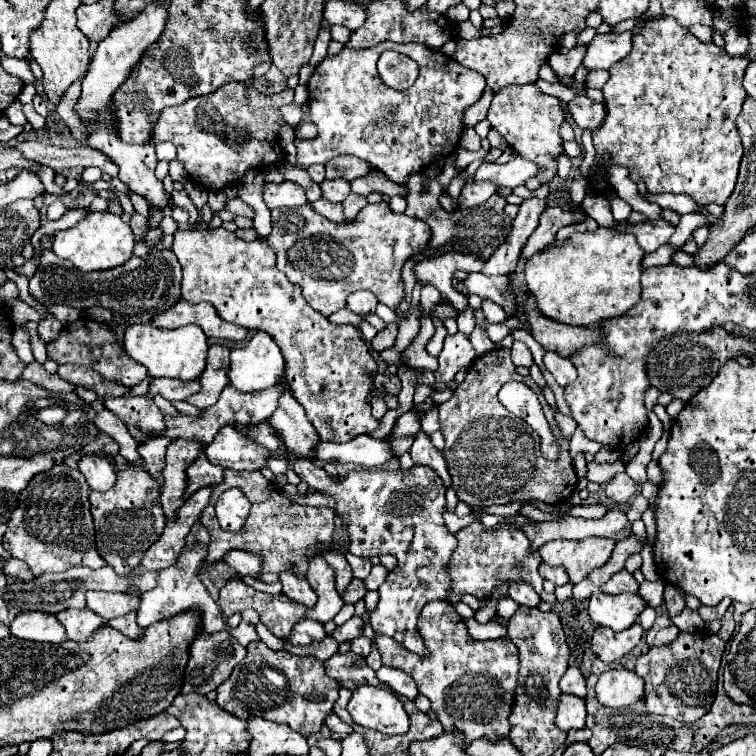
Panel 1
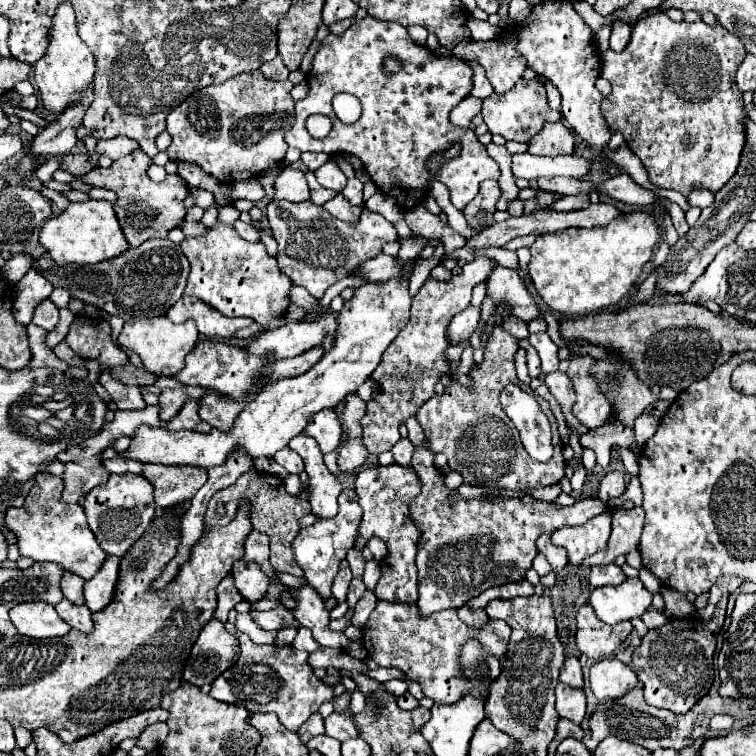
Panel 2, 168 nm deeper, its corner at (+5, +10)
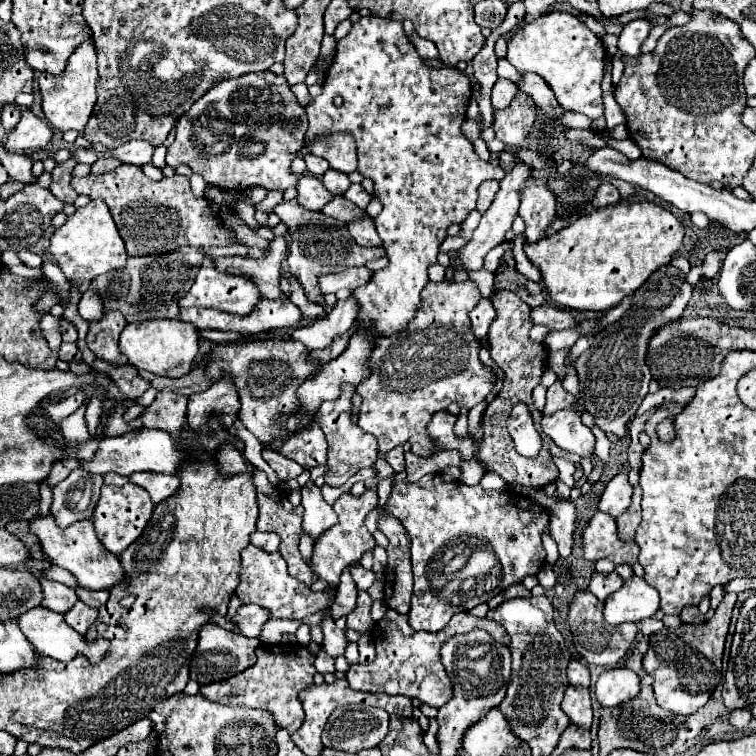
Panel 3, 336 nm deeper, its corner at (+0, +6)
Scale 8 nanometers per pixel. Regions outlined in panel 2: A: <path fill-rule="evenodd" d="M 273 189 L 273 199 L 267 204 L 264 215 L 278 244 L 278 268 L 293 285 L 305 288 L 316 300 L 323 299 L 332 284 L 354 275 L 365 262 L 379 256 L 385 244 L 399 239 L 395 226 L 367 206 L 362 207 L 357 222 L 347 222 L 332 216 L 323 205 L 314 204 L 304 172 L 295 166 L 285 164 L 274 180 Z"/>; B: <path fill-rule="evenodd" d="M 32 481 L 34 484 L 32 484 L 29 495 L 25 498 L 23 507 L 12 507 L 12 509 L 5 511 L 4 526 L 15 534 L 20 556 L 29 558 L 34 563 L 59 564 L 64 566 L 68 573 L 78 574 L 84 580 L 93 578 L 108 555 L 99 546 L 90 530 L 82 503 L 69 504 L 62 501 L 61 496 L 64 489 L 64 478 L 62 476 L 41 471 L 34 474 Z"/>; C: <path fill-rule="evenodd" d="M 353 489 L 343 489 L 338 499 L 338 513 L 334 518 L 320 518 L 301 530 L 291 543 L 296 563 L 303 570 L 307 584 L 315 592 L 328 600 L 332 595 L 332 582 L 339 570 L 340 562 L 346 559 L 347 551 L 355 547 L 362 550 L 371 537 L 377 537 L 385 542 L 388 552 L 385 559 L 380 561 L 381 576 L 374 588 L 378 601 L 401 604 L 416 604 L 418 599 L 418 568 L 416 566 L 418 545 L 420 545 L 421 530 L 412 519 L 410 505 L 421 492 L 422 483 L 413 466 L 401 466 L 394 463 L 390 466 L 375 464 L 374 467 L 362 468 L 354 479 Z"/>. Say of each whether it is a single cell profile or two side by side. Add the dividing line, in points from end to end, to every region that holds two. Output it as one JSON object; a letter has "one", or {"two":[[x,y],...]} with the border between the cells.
{"A":{"two":[[273,199],[283,198],[295,202],[310,199]]},"B":"one","C":{"two":[[353,488],[361,508],[361,517],[353,546]]}}

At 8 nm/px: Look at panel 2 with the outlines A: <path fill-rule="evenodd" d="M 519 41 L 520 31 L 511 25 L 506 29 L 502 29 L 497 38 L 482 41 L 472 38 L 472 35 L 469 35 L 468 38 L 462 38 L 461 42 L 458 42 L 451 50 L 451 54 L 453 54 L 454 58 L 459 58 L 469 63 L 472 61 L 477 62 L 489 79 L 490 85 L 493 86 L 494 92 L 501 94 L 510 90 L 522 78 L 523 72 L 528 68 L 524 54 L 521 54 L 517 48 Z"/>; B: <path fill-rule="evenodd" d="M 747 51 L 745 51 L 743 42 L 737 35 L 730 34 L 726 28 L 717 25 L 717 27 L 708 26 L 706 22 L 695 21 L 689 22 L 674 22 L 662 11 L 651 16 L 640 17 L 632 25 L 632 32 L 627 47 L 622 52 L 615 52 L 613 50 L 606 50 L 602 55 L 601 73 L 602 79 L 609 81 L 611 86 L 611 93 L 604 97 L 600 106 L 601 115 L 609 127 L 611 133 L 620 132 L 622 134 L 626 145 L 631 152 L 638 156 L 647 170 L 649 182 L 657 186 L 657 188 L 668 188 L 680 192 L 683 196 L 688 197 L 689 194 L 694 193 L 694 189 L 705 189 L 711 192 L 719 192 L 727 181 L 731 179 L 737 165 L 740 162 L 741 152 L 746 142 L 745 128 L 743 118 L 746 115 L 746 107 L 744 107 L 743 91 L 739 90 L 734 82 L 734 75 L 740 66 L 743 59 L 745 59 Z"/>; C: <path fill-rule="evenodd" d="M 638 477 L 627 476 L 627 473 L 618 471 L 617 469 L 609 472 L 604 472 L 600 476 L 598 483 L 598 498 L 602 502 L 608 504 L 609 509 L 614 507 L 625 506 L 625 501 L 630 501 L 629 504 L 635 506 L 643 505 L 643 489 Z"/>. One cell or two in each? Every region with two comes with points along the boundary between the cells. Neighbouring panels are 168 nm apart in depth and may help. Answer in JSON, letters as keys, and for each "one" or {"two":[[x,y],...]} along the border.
{"A":"one","B":"one","C":{"two":[[628,477],[627,485],[622,493],[615,498],[610,498],[606,502]]}}

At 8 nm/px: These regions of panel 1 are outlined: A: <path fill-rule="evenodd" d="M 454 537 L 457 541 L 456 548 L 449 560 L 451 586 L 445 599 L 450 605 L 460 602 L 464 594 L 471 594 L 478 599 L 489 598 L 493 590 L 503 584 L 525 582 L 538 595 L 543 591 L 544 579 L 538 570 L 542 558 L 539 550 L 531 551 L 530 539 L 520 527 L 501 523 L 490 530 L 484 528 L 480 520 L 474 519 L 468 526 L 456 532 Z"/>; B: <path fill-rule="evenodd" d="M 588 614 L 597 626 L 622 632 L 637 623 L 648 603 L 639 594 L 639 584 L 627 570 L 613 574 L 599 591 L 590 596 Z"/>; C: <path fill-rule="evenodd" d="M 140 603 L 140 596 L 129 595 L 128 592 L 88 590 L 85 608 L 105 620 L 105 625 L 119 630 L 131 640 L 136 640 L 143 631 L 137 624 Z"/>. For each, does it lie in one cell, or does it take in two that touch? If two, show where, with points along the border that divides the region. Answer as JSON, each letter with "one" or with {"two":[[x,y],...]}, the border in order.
{"A":"one","B":{"two":[[599,591],[612,594],[623,592],[638,593]]},"C":{"two":[[136,609],[134,608],[124,615],[105,621]]}}

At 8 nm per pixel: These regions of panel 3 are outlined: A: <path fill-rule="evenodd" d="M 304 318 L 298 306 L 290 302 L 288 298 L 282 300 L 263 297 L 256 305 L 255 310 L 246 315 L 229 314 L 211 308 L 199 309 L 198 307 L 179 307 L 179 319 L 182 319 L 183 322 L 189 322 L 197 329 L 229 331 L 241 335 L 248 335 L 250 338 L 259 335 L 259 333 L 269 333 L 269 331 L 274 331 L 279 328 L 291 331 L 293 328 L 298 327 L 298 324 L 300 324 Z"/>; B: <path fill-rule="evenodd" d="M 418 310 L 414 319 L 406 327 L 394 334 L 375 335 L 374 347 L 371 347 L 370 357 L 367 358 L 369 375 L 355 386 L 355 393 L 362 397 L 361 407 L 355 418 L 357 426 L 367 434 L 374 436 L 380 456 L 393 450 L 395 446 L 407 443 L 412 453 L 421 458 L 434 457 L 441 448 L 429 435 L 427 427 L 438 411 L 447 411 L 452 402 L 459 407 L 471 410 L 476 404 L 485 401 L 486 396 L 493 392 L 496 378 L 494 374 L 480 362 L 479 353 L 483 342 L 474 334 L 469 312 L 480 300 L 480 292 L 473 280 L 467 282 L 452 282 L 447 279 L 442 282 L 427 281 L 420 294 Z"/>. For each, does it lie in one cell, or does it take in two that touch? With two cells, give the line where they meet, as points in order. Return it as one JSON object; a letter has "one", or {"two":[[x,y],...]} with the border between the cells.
{"A":"one","B":"one"}

